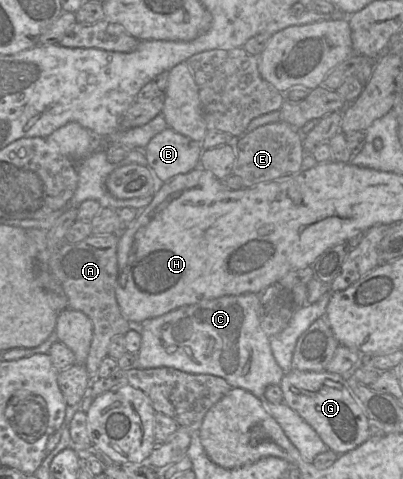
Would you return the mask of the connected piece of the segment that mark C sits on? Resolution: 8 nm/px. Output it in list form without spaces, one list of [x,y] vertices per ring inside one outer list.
[[[247,292],[202,300],[196,304],[179,307],[159,317],[147,319],[141,323],[141,346],[135,368],[170,367],[190,374],[214,375],[223,378],[232,388],[241,388],[250,392],[260,400],[264,410],[280,425],[302,458],[312,463],[317,455],[329,450],[326,444],[316,431],[288,405],[285,403],[273,404],[265,397],[266,388],[271,385],[279,385],[285,372],[273,356],[270,338],[261,329],[259,307],[260,294]]]

